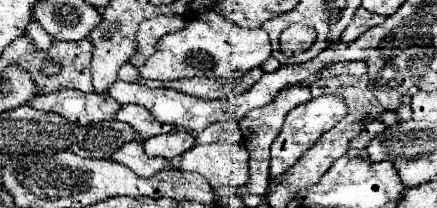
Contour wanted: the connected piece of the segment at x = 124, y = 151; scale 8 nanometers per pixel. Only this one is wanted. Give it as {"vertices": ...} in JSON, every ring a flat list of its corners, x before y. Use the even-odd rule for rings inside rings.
{"vertices":[[131,141,131,143,125,143,123,147,115,149,111,155,111,161,117,161,117,163,129,167,133,173,137,173,141,177,151,177,157,171,171,167,167,159,147,157,143,151,143,143,139,143,139,141]]}

